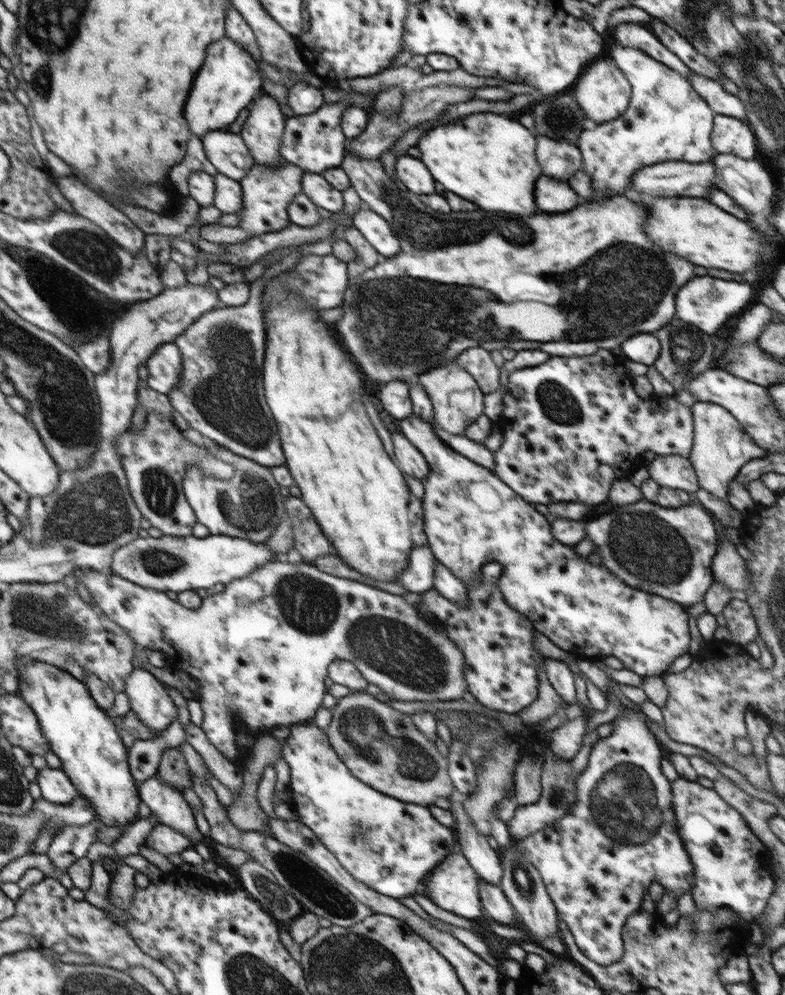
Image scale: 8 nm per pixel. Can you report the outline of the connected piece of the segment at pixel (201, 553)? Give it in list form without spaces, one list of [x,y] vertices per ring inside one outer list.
[[[211,534],[206,538],[195,536],[160,538],[135,538],[116,550],[109,572],[144,588],[156,591],[182,593],[214,588],[216,584],[228,585],[238,578],[248,578],[256,568],[266,566],[284,557],[270,551],[264,543],[252,543],[244,538],[232,538],[224,534]]]

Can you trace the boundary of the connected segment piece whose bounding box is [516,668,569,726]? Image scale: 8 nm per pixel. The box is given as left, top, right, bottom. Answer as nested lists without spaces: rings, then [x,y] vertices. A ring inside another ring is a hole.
[[[544,668],[538,669],[538,679],[540,679],[538,698],[530,706],[516,713],[524,724],[529,726],[532,724],[536,725],[541,720],[547,719],[554,713],[569,706],[568,702],[554,691],[547,678],[547,671]]]

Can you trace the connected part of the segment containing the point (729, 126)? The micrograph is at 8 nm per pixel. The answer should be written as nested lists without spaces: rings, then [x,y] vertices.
[[[715,114],[713,122],[710,141],[717,153],[734,154],[746,160],[758,156],[760,150],[756,146],[757,140],[745,121]]]

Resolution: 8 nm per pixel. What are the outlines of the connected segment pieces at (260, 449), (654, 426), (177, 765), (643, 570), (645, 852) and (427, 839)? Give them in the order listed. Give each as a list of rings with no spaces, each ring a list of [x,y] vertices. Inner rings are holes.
[[[294,251],[287,256],[283,257],[282,260],[272,264],[267,267],[261,276],[257,278],[253,278],[250,282],[250,297],[248,301],[240,306],[218,306],[207,313],[204,313],[202,317],[199,318],[184,332],[180,337],[177,337],[176,342],[173,342],[178,346],[178,350],[182,353],[183,360],[183,371],[181,374],[180,382],[177,384],[177,387],[169,392],[167,395],[169,396],[171,405],[174,409],[178,410],[180,414],[187,420],[188,424],[192,428],[195,428],[200,432],[205,440],[212,440],[216,442],[218,445],[227,448],[232,451],[234,454],[238,456],[242,456],[246,459],[251,459],[254,462],[257,462],[258,465],[267,466],[270,469],[272,466],[284,466],[286,465],[285,454],[283,453],[283,448],[281,447],[281,439],[279,436],[279,426],[271,413],[270,407],[267,405],[265,396],[264,396],[264,386],[262,386],[262,368],[264,368],[264,342],[266,342],[266,329],[264,328],[265,323],[265,310],[264,304],[262,303],[262,295],[266,282],[268,280],[278,276],[278,274],[287,271],[288,269],[295,266],[296,262],[300,259],[300,257],[305,256],[301,252]]]
[[[600,349],[588,356],[572,356],[572,358],[552,356],[542,366],[534,366],[534,368],[524,367],[516,370],[516,372],[511,372],[508,385],[506,385],[507,398],[503,402],[505,409],[500,419],[504,429],[504,440],[500,449],[493,452],[495,468],[493,468],[492,472],[514,490],[516,494],[536,505],[549,505],[557,502],[600,504],[600,502],[608,500],[611,484],[614,481],[626,479],[627,475],[636,468],[636,458],[643,456],[644,452],[652,450],[652,452],[660,456],[677,454],[678,456],[689,458],[693,447],[693,414],[691,407],[680,402],[674,395],[663,400],[658,400],[655,397],[646,400],[642,399],[634,391],[634,378],[626,372],[624,363],[625,360],[622,360],[615,353],[606,349]]]
[[[171,747],[161,754],[157,776],[163,778],[172,788],[183,793],[185,788],[193,786],[192,773],[185,754],[179,748]]]
[[[645,498],[634,504],[625,504],[614,512],[596,520],[584,520],[585,538],[592,540],[600,554],[602,564],[614,572],[624,585],[635,587],[652,595],[667,598],[684,608],[703,602],[712,585],[712,560],[718,552],[716,524],[713,514],[702,505],[692,502],[688,506],[671,509]]]
[[[629,708],[627,709],[629,710],[629,714],[617,717],[612,721],[615,724],[612,734],[604,738],[598,738],[593,744],[588,764],[584,771],[577,776],[575,782],[577,788],[576,802],[573,802],[570,810],[567,810],[567,813],[563,817],[560,817],[557,822],[550,824],[550,826],[546,826],[542,832],[529,834],[526,838],[517,840],[516,844],[513,846],[516,854],[523,856],[523,858],[525,858],[527,862],[530,862],[540,873],[547,893],[550,895],[556,907],[558,917],[561,918],[571,930],[579,949],[589,959],[592,959],[602,966],[608,966],[621,959],[624,952],[621,930],[624,928],[625,921],[628,920],[628,917],[632,917],[633,912],[642,908],[640,905],[642,904],[642,897],[646,890],[648,890],[651,882],[658,882],[658,884],[662,885],[664,893],[669,892],[678,899],[679,896],[682,896],[685,892],[691,891],[693,882],[695,881],[695,868],[693,867],[687,848],[684,846],[683,840],[681,839],[680,833],[678,833],[678,828],[676,828],[676,817],[673,812],[672,785],[670,780],[664,776],[663,770],[661,769],[662,750],[660,750],[658,740],[654,734],[644,722],[641,722],[640,715],[634,713]]]
[[[312,722],[295,723],[283,741],[283,756],[291,772],[288,790],[293,794],[292,804],[299,812],[299,822],[310,828],[318,840],[339,860],[352,877],[380,894],[399,899],[414,896],[421,880],[455,848],[453,828],[437,822],[429,805],[402,802],[364,784],[340,760],[330,746],[326,733]]]

